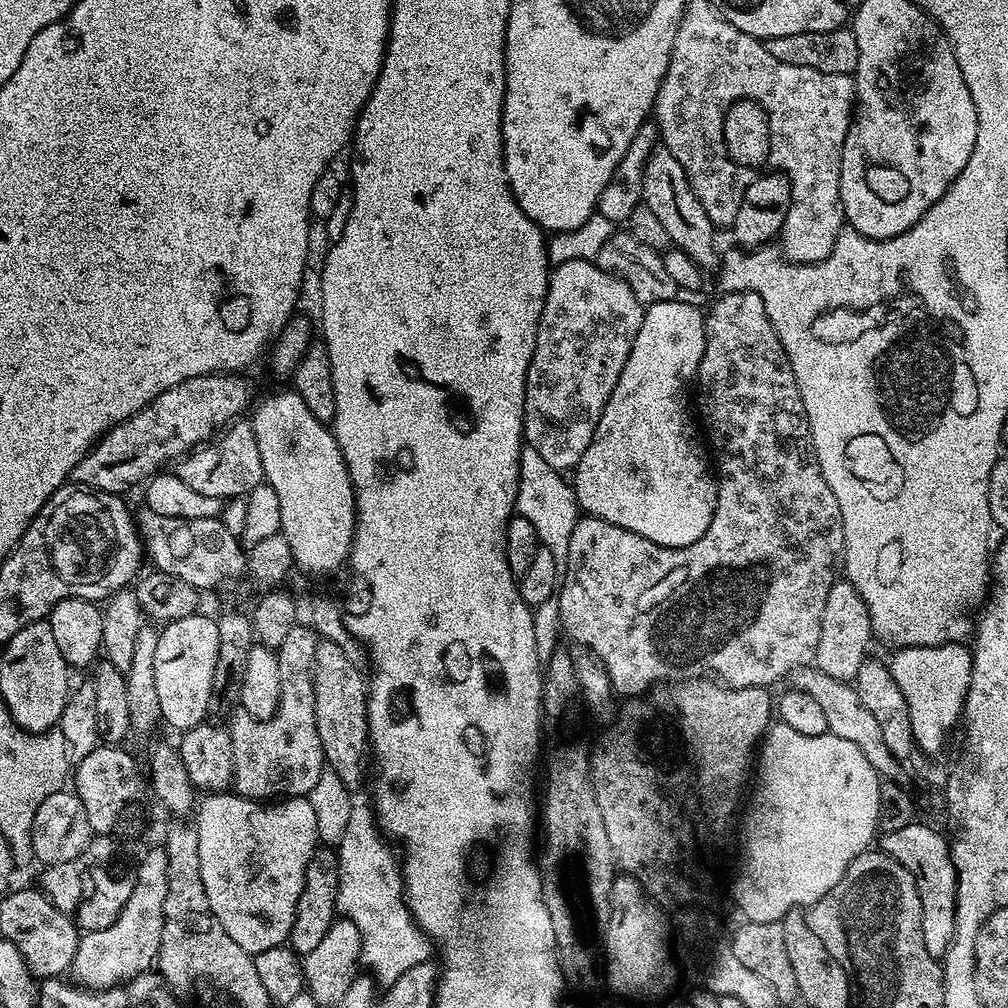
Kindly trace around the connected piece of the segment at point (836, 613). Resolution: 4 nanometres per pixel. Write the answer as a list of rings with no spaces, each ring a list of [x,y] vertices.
[[[837,578],[826,594],[826,610],[822,610],[822,634],[818,634],[815,667],[822,674],[851,681],[858,674],[858,666],[869,655],[868,643],[873,643],[872,623],[862,594],[847,578]]]

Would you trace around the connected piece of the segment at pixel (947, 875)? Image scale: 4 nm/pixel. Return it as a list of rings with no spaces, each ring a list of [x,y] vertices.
[[[913,822],[910,826],[902,826],[902,830],[883,833],[878,848],[902,862],[916,880],[918,898],[922,898],[922,939],[926,942],[926,950],[940,958],[952,944],[956,922],[956,871],[948,849],[949,837],[943,831],[935,832],[930,825],[920,823]]]

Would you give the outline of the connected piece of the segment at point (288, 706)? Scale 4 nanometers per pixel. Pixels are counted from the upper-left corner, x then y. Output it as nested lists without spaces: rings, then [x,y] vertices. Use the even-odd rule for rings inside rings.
[[[297,622],[294,630],[289,630],[286,633],[286,638],[282,642],[280,648],[275,649],[276,657],[278,658],[278,666],[281,670],[286,670],[283,673],[284,681],[282,682],[282,694],[278,702],[278,708],[275,716],[268,720],[253,720],[245,714],[243,710],[237,711],[237,716],[230,723],[230,731],[232,733],[232,788],[237,796],[244,796],[248,800],[258,800],[261,802],[271,801],[273,798],[287,798],[289,796],[307,796],[310,790],[314,790],[314,782],[318,782],[318,778],[326,770],[326,761],[324,759],[324,751],[322,750],[322,742],[318,738],[318,726],[314,722],[314,690],[312,689],[312,676],[309,673],[304,673],[304,668],[311,669],[316,663],[316,646],[318,643],[318,635],[311,626],[304,622]]]

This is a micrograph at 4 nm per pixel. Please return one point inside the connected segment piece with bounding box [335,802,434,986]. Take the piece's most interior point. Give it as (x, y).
(370, 883)

